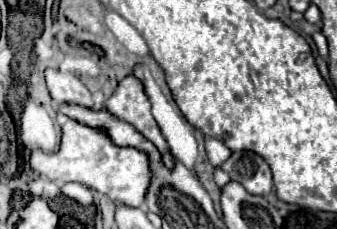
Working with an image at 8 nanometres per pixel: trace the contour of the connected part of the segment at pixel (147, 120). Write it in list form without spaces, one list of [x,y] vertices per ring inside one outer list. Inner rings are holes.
[[[134,75],[120,81],[114,95],[106,101],[106,109],[112,115],[116,115],[118,119],[134,123],[134,127],[160,149],[160,153],[164,155],[166,167],[172,167],[172,163],[174,163],[172,153],[170,153],[166,141],[162,139],[162,133],[150,113],[150,101],[144,95],[144,87]]]

